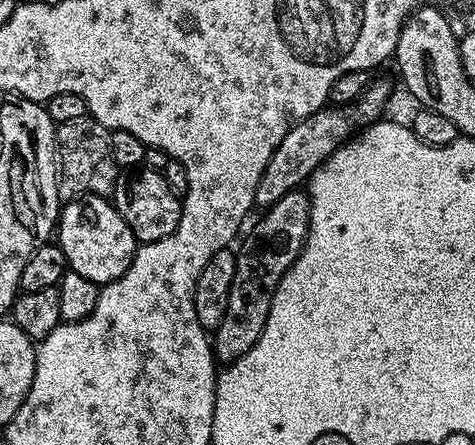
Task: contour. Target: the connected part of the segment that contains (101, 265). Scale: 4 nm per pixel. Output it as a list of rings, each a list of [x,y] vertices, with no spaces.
[[[83,194],[63,203],[58,219],[58,244],[66,252],[68,269],[97,284],[118,280],[130,268],[138,245],[123,213],[112,204],[97,194]]]

